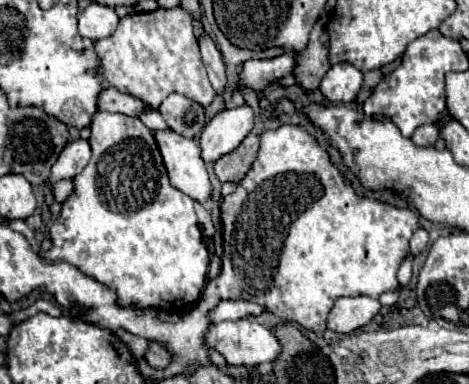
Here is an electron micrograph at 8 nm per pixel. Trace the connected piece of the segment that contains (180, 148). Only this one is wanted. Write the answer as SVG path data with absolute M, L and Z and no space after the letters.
M172 130L154 132L160 146L170 184L192 200L206 202L212 194L206 162L200 156L200 144Z

